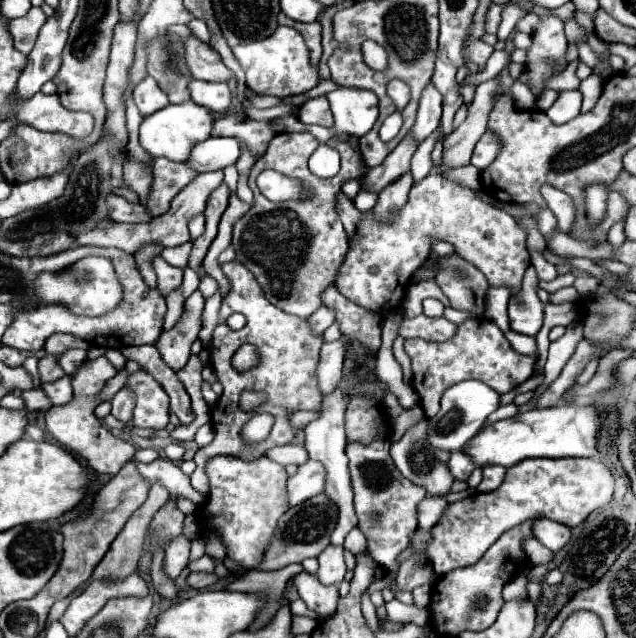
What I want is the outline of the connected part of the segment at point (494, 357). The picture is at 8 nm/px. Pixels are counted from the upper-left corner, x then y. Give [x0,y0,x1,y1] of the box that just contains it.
[404,322,536,418]

